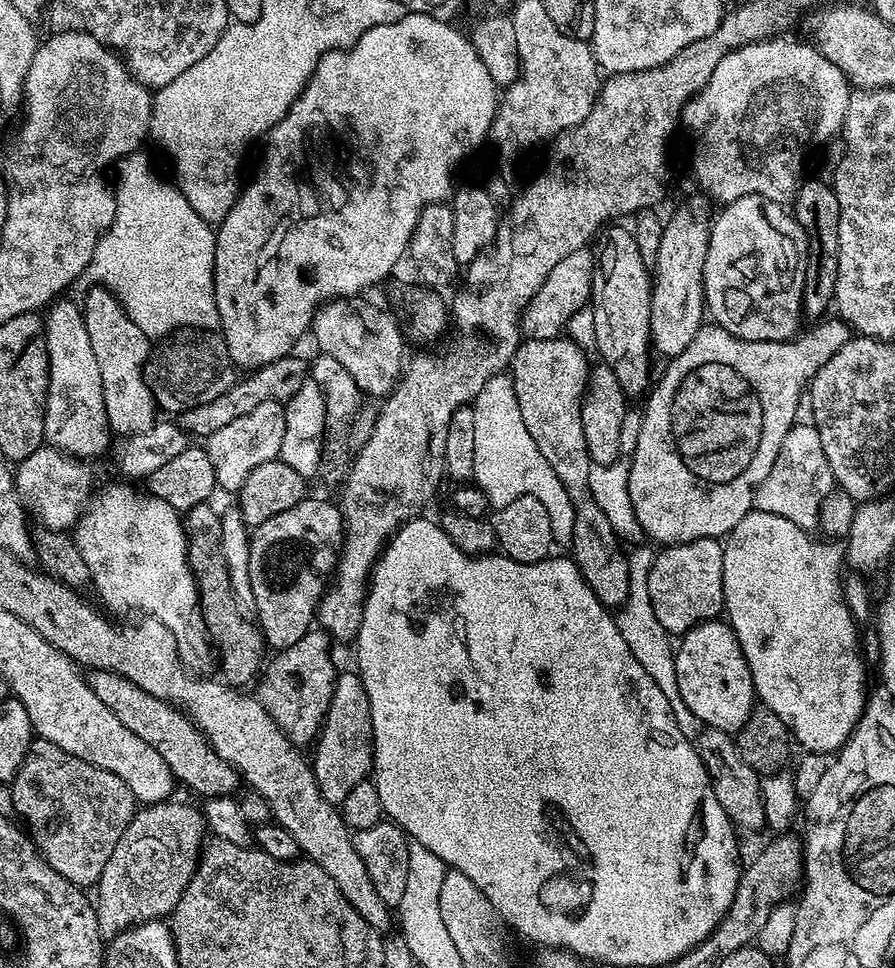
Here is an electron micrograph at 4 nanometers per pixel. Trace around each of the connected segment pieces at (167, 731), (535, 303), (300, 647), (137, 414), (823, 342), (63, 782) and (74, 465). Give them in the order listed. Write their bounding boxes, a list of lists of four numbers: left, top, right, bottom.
[[86,668,238,798],[520,247,593,340],[259,630,338,746],[82,287,158,438],[630,318,850,546],[10,738,138,890],[14,446,93,533]]

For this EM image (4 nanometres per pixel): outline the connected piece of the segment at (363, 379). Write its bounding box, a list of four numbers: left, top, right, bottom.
[310,298,406,398]

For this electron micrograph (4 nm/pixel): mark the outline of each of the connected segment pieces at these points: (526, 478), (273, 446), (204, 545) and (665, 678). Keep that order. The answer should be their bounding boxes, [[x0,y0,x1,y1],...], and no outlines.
[[474,382,574,545],[206,400,286,494],[183,503,266,689],[615,547,698,737]]

